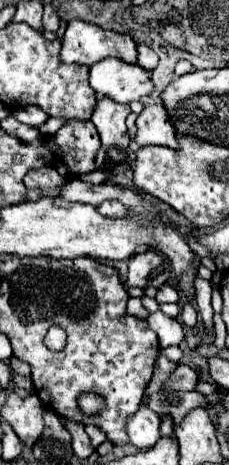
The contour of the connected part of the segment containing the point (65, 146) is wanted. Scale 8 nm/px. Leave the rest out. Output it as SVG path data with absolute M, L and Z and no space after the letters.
M70 120L54 134L54 140L60 150L64 150L62 160L72 174L86 174L96 170L94 158L100 148L100 136L90 120Z

